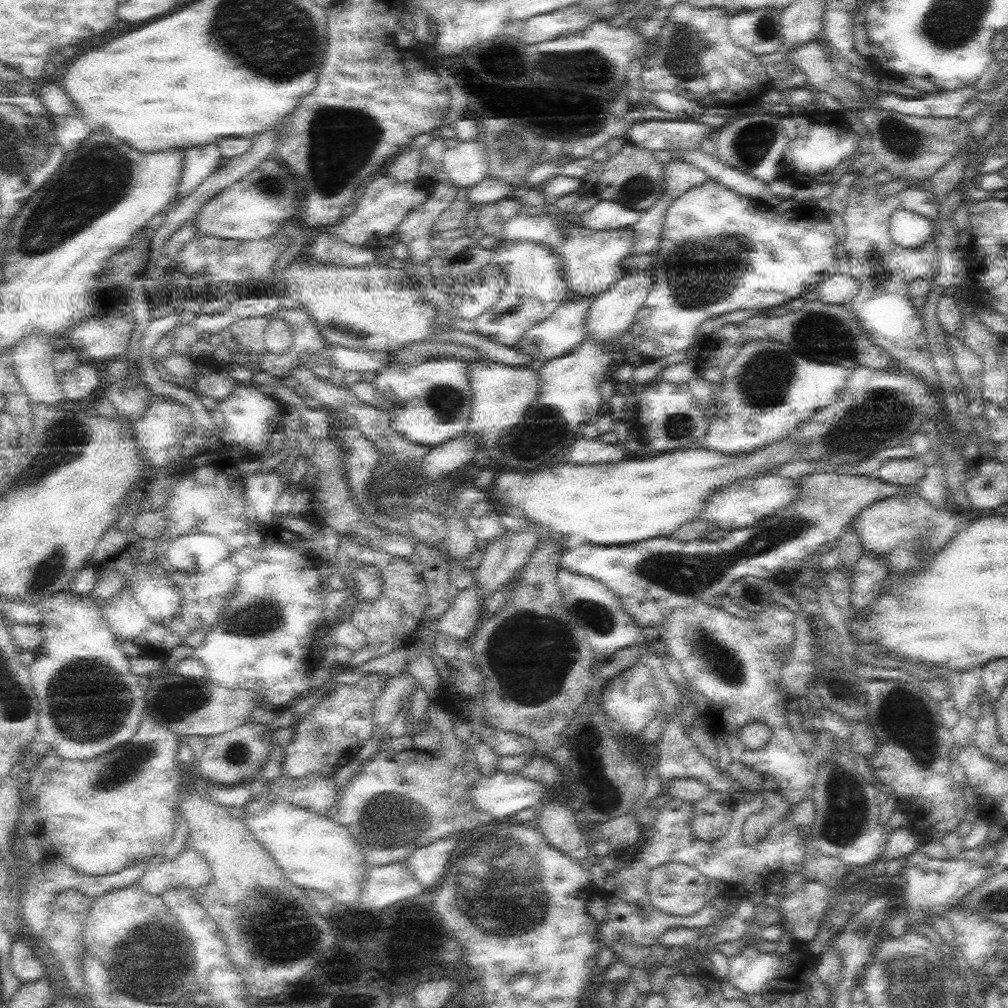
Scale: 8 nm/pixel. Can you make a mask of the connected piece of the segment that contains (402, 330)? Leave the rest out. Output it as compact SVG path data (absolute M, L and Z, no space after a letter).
M306 248L294 257L284 274L286 286L290 296L298 296L298 300L310 310L311 317L316 320L321 335L327 340L330 348L341 344L350 350L368 350L370 352L388 352L396 354L402 348L410 346L412 342L422 342L435 334L438 307L427 299L422 290L410 286L411 272L406 269L396 270L387 264L380 264L376 260L362 267L344 267L318 263L312 251Z

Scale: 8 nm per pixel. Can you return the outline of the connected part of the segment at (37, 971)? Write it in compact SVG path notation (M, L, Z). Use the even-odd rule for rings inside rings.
M16 937L16 942L10 951L10 968L14 972L14 976L20 977L25 983L36 980L46 974L46 969L42 960L36 958L34 954L33 942L24 942L23 937Z

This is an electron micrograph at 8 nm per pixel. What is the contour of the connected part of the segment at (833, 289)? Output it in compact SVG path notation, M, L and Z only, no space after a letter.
M836 272L814 288L818 291L818 299L826 304L850 305L851 300L859 292L858 281L851 274Z

